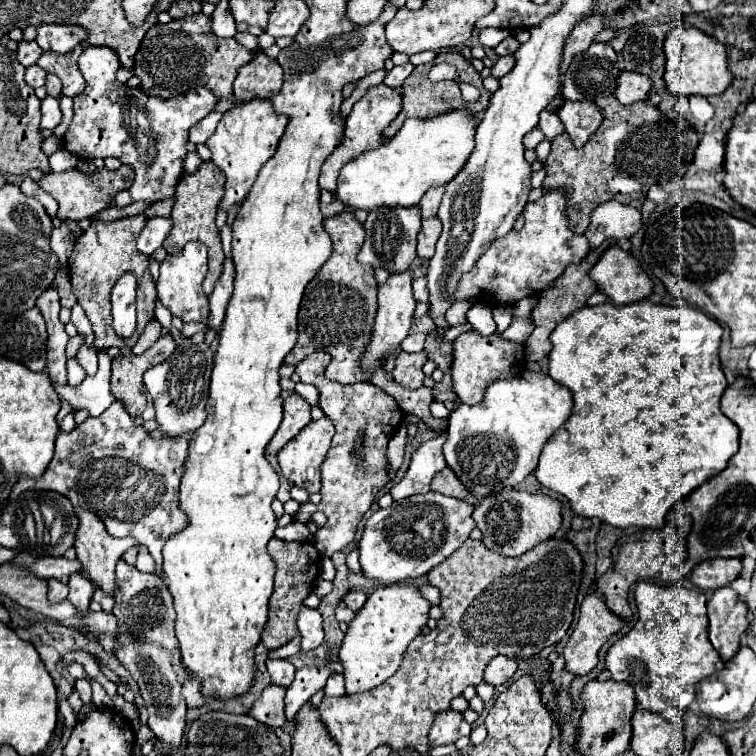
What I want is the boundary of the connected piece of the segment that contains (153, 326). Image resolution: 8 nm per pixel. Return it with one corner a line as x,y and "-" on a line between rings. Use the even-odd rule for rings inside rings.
156,321
156,323
150,323
150,327
144,329
142,337
140,337
138,343
132,347
132,355
142,355
142,353
160,337
160,329
162,329
162,325
160,325
158,321

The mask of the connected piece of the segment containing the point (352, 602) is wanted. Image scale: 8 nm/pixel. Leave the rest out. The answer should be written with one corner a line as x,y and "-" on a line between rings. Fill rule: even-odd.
348,591
348,595
344,595
344,603
352,609
352,611
360,611
366,603
368,595
362,591

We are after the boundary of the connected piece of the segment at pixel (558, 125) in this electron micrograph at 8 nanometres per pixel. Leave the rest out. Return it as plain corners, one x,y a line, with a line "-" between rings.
542,111
542,113
540,113
538,129
540,129
540,131
546,135
546,139
550,139
550,141
552,141
556,135
564,133
564,125
562,125
562,121
560,121
558,115
552,113
552,111

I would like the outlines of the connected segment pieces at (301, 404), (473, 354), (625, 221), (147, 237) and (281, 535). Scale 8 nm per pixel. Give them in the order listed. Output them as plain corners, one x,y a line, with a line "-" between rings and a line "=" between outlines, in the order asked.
282,391
284,399
284,419
266,447
268,455
276,455
294,435
300,433
302,427
310,423
310,405
296,391
=
470,329
452,343
452,383
458,399
468,405
478,405
484,399
484,391
490,383
498,379
512,379
524,371
526,365
526,353
520,343
506,341
500,333
482,337
478,331
=
606,201
596,207
590,215
590,225
584,237
590,243
590,249
600,247
604,241
622,241
630,239
642,225
640,209
622,205
616,201
=
152,217
146,221
140,237
138,237
138,251
152,255
166,239
166,235
172,229
170,217
=
294,521
286,527
278,527
274,533
275,537
283,541
311,541
313,536
308,531
305,523

